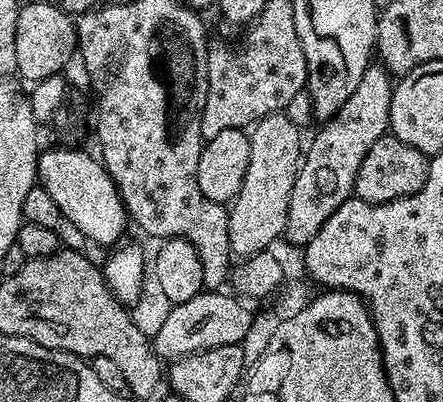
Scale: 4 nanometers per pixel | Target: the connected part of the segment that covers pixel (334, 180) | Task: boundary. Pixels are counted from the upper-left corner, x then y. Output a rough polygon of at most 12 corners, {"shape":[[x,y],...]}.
{"shape":[[369,66],[301,160],[283,234],[306,247],[389,131]]}

